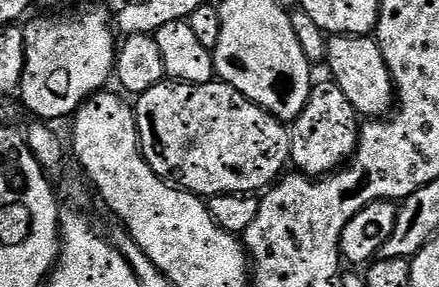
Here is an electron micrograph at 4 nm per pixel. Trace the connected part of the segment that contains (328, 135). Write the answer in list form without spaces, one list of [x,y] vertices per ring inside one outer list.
[[[333,80],[315,84],[304,111],[290,129],[290,160],[293,168],[312,178],[327,176],[345,166],[358,152],[360,114],[348,103],[348,95]]]

